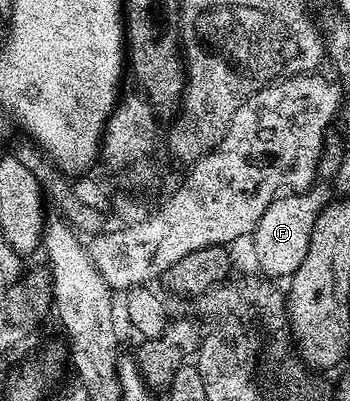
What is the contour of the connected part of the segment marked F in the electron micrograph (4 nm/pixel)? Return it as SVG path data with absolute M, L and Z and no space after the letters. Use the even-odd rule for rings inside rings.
M314 186L308 192L296 192L292 196L280 196L264 210L264 218L252 233L254 240L254 260L263 268L265 275L270 278L282 276L289 278L304 262L304 254L308 254L308 238L312 238L312 226L316 226L316 218L320 210L331 199L329 187Z

